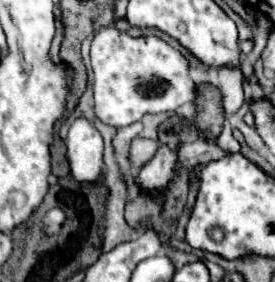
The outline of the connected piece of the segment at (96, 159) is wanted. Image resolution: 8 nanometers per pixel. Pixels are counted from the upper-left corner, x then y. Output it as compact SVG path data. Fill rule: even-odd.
M77 118L65 140L71 176L77 182L101 184L103 182L103 140L93 124Z

